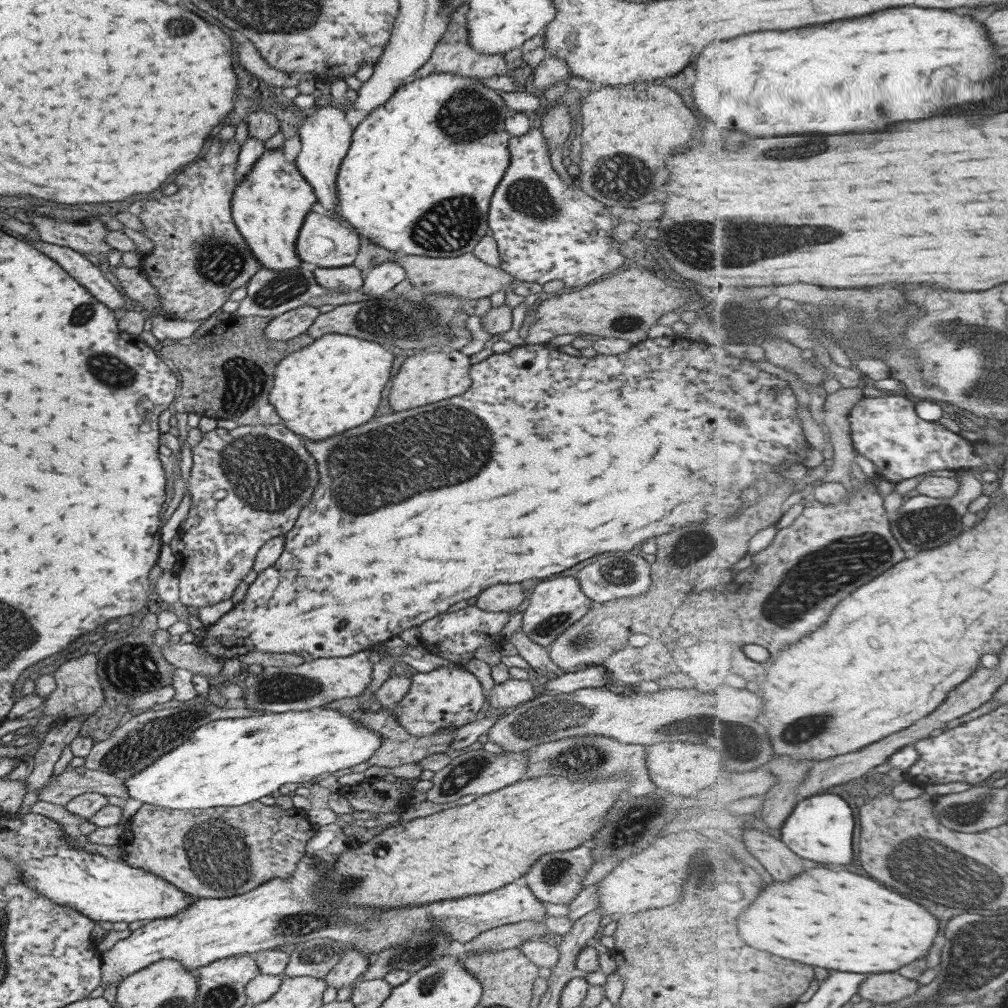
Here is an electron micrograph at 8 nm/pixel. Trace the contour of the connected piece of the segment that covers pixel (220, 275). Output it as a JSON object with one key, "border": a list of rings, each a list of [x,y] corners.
{"border":[[[211,138],[205,158],[197,158],[175,176],[175,194],[127,206],[127,212],[143,224],[143,236],[153,243],[149,254],[140,256],[139,270],[156,288],[162,306],[159,315],[200,324],[260,269],[230,215],[231,194],[238,183],[234,168],[239,149],[235,140],[223,144]]]}

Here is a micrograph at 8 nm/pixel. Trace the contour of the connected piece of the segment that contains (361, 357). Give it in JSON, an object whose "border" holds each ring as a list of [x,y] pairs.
{"border":[[[321,336],[274,366],[269,404],[293,434],[307,440],[325,440],[365,424],[373,416],[381,400],[379,392],[389,380],[393,356],[387,348],[381,343],[353,336]]]}

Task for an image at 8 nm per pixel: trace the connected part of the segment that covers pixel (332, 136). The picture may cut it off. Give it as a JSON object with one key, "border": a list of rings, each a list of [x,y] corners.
{"border":[[[329,104],[314,106],[299,126],[301,148],[294,160],[299,174],[312,186],[316,200],[331,214],[336,212],[336,172],[350,145],[351,126],[345,121],[344,110]]]}

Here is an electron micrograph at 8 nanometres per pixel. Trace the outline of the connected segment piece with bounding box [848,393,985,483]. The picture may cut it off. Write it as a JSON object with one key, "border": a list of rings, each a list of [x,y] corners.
{"border":[[[889,393],[880,398],[864,397],[851,410],[848,423],[854,448],[874,463],[879,476],[897,483],[935,470],[975,471],[985,464],[974,442],[965,440],[937,421],[923,421],[917,416],[915,405],[901,393]]]}

